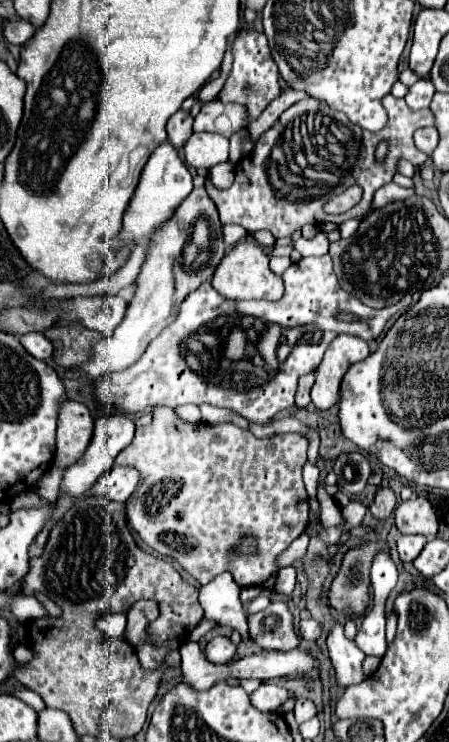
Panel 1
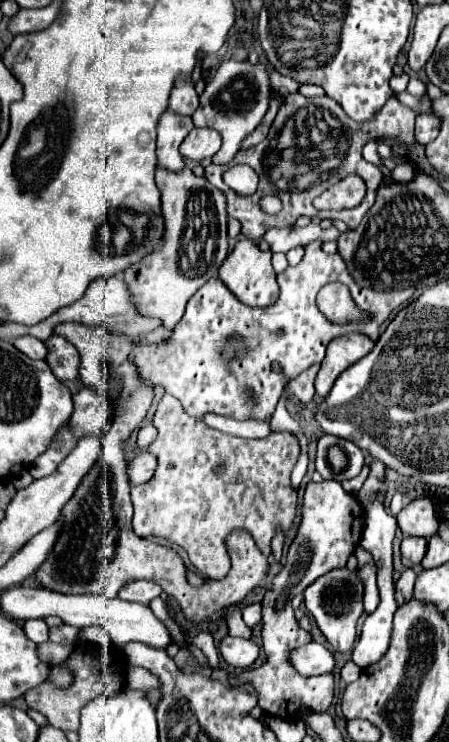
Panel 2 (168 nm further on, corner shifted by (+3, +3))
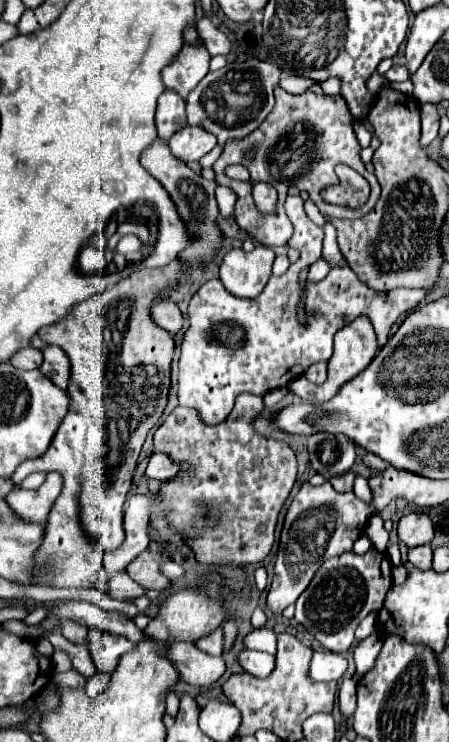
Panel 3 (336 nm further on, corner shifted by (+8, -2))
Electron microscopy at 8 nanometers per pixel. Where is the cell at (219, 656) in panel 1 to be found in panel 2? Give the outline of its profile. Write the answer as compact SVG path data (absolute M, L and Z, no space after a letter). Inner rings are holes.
M227 635L227 637L221 641L219 651L221 651L221 657L223 657L231 667L237 667L237 669L243 669L243 667L253 665L253 661L255 661L257 655L259 655L259 647L257 647L253 641L241 639L241 637L231 637L231 635Z

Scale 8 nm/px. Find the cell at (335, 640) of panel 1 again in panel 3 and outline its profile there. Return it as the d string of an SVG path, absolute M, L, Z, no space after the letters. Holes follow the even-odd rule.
M370 548L366 554L354 554L344 552L340 556L334 556L330 560L326 560L320 570L316 572L316 576L312 578L312 582L308 584L308 588L300 594L300 598L296 600L296 622L302 624L326 650L330 652L346 652L352 642L354 642L354 630L356 626L370 614L370 612L378 612L382 608L384 596L388 592L388 588L392 586L392 564L388 560L388 556L384 552L378 552L376 548Z

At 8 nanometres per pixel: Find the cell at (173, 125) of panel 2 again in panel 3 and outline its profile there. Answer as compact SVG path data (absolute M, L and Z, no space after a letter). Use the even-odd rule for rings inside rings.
M170 88L164 90L164 94L158 100L158 110L156 110L156 128L158 136L162 140L170 140L170 136L186 126L186 112L184 112L184 100L176 96Z

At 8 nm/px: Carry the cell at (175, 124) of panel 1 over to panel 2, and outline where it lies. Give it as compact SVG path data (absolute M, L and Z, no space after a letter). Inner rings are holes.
M181 79L181 81L177 81L177 87L171 91L169 107L167 107L167 109L173 111L173 113L191 117L197 107L199 107L199 97L197 97L197 93L195 93L193 81L191 81L191 79Z

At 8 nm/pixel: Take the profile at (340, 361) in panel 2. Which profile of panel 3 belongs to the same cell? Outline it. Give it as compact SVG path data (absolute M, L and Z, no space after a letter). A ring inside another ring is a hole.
M356 318L352 324L344 326L336 334L336 338L334 338L334 354L328 360L328 378L326 378L326 382L324 384L312 384L304 376L298 376L296 380L292 380L292 384L288 384L288 388L290 388L290 392L294 392L296 396L300 396L306 402L312 402L312 404L328 402L330 398L334 398L338 394L338 390L348 380L352 380L354 376L358 376L372 362L372 358L376 356L376 352L378 352L378 340L376 340L372 324L366 318Z

